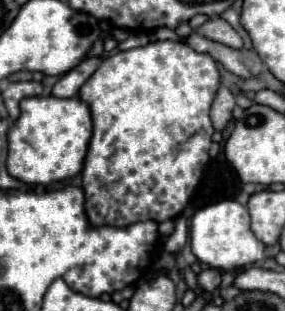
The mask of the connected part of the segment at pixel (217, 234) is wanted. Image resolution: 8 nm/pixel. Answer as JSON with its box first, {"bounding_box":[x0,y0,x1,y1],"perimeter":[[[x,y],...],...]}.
{"bounding_box":[191,200,265,272],"perimeter":[[[223,200],[195,212],[191,220],[191,250],[203,264],[223,272],[233,272],[259,262],[265,244],[261,244],[249,230],[247,208],[235,200]]]}

